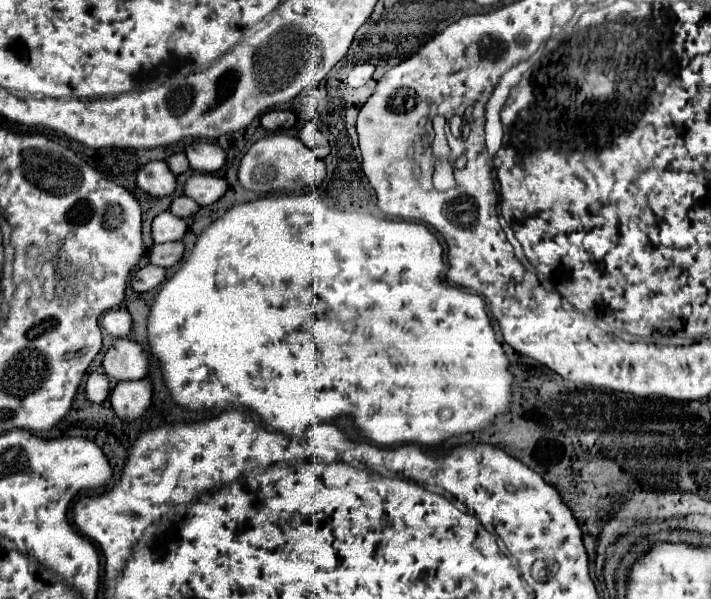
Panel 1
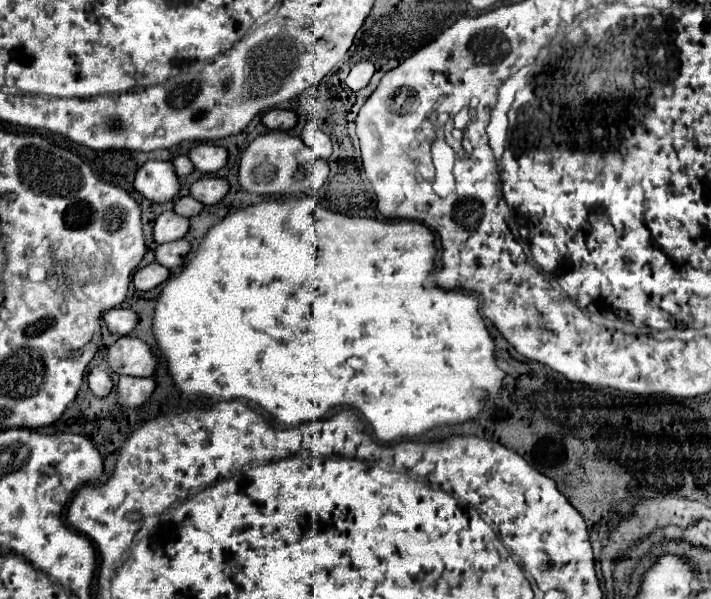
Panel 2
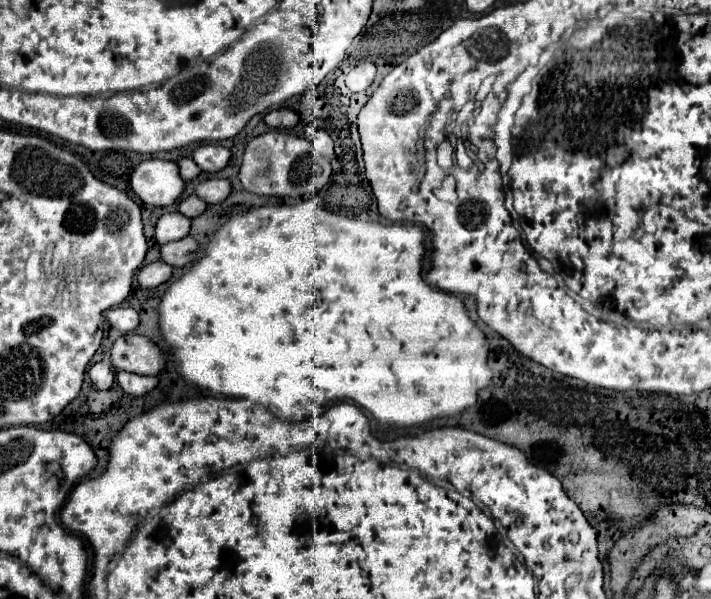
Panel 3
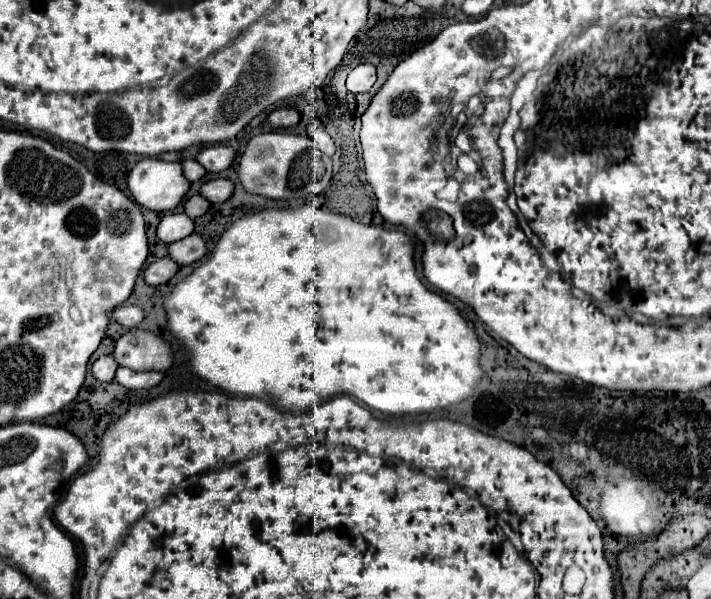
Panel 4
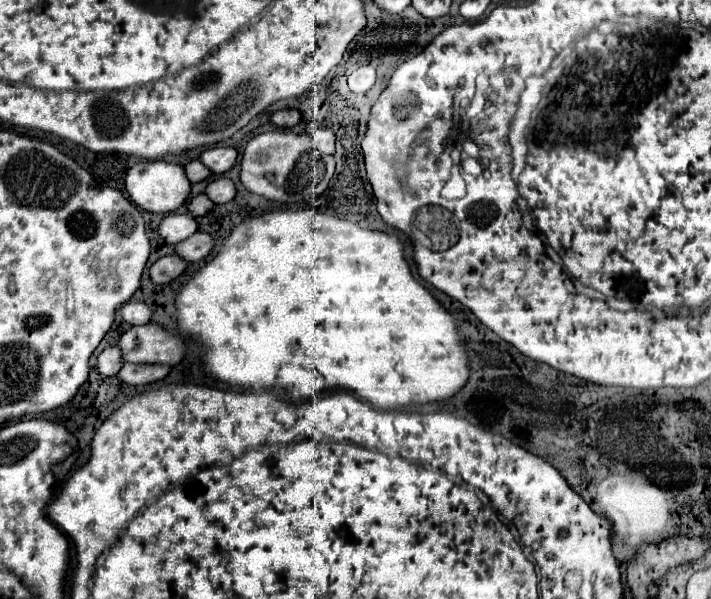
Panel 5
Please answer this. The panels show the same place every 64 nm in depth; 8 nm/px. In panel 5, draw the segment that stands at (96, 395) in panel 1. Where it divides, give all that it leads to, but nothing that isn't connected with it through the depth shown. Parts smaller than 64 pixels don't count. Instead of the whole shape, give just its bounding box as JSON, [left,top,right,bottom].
[98,346,122,376]

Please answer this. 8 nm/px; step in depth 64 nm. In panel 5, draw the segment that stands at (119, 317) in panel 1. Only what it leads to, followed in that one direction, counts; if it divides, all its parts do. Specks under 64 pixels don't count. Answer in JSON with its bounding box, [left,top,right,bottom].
[120,302,152,326]

